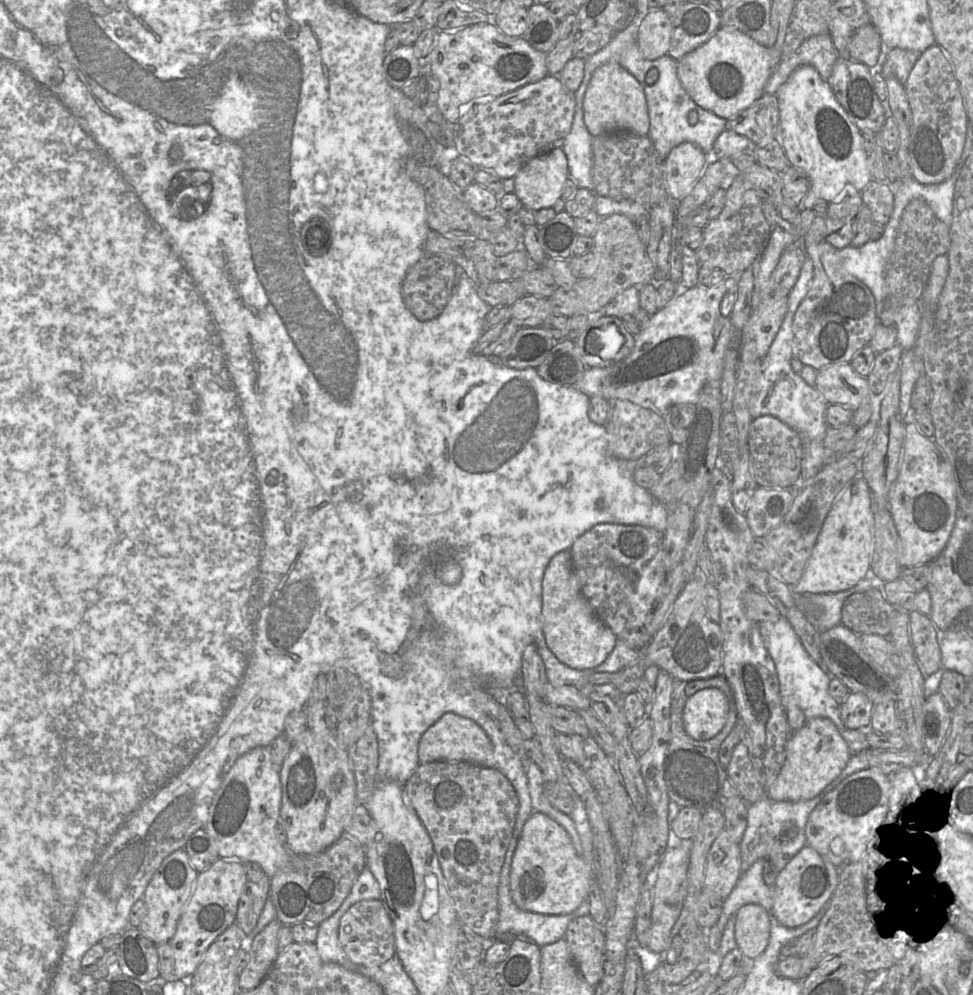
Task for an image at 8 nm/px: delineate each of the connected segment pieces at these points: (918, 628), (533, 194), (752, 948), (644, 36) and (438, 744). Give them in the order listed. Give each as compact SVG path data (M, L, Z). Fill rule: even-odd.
M915 608L908 614L914 653L920 671L925 678L942 668L938 629L929 616L922 614Z
M554 148L528 161L514 177L515 194L523 205L538 211L554 206L569 178L562 148Z
M746 904L735 914L735 939L744 958L754 961L766 949L770 937L770 920L758 904Z
M663 10L649 11L640 21L637 45L648 60L668 55L673 33L671 17Z
M452 712L442 715L421 736L418 758L420 764L444 760L470 762L487 768L496 768L493 744L485 731L473 720Z

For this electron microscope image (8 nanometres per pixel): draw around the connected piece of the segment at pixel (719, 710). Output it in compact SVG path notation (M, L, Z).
M705 688L687 699L683 712L686 733L695 740L714 738L724 727L729 712L726 695L717 688Z

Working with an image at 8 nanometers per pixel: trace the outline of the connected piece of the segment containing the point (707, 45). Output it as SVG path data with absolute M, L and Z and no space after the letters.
M719 27L705 43L677 61L677 75L683 88L695 104L728 120L748 108L764 94L764 87L781 59L795 52L804 40L804 37L792 35L788 30L783 48L779 51L760 45L732 27Z

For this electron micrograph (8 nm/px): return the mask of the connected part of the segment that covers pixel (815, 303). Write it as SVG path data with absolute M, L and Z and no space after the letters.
M826 240L802 247L813 262L814 277L793 320L793 356L815 370L838 363L850 363L855 354L868 345L873 337L878 323L875 298L862 281L845 269L839 249L834 248Z

